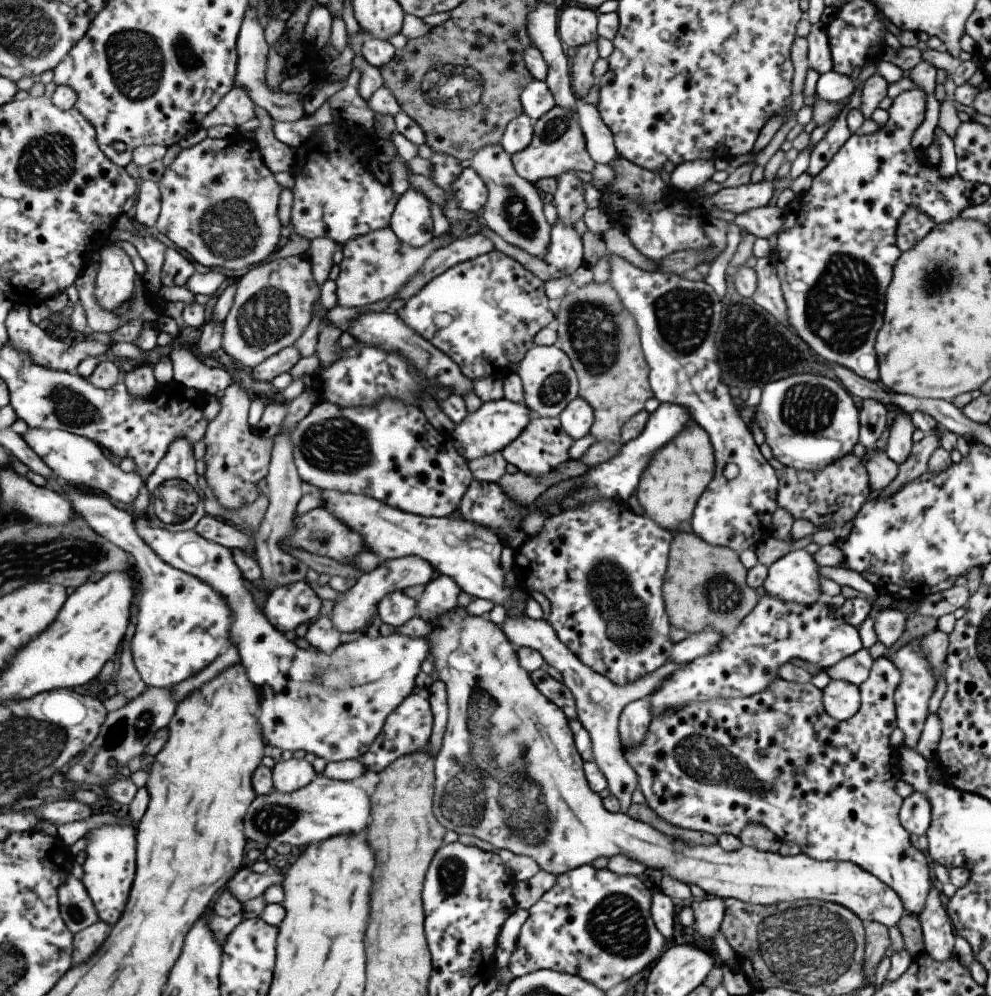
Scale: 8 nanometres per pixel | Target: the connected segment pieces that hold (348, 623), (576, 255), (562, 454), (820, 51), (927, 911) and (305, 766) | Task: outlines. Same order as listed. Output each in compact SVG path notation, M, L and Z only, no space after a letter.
M415 555L383 561L375 570L363 573L357 583L335 601L329 618L343 636L367 628L378 618L378 606L384 596L417 585L427 586L434 579L435 571L436 568L428 560Z
M557 218L552 225L552 243L545 260L552 269L561 270L563 276L573 274L579 266L585 265L584 240L573 225Z
M535 416L522 435L502 450L503 456L519 470L534 476L536 479L547 477L562 464L571 460L569 448L575 439L563 428L562 420Z
M817 21L813 23L805 38L807 41L807 60L811 69L817 74L832 70L830 48L826 33L826 25Z
M934 885L928 888L923 908L916 916L921 922L923 950L937 961L951 960L955 930L944 909L944 898Z
M295 756L288 760L279 760L273 769L275 790L286 793L307 786L318 775L311 762Z

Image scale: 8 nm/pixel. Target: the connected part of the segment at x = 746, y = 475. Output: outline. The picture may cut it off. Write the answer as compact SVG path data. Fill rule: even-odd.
M609 254L612 275L610 281L617 289L623 304L637 319L642 337L642 347L650 363L650 383L653 397L660 403L675 403L689 411L689 416L707 434L710 434L714 445L715 474L705 492L694 506L694 517L690 526L693 532L706 543L727 547L740 553L742 550L753 549L755 546L771 536L776 506L776 488L778 485L777 472L767 463L755 445L750 430L738 415L738 409L733 405L731 389L719 382L719 368L715 360L717 346L713 342L713 332L717 330L717 322L721 320L719 314L720 299L715 295L710 285L705 281L692 281L683 276L659 271L645 271L633 266L631 262L619 256ZM732 462L738 468L738 474L731 480L723 476L723 466Z

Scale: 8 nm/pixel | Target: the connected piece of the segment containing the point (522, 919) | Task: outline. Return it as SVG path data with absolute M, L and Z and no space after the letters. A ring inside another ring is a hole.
M519 908L503 925L496 952L498 969L510 968L512 954L517 948L521 929L530 916L530 910Z

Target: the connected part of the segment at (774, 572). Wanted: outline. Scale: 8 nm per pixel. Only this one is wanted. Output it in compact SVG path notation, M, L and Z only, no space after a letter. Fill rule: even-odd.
M803 549L787 552L770 568L770 578L762 586L764 594L805 606L823 602L818 567Z

